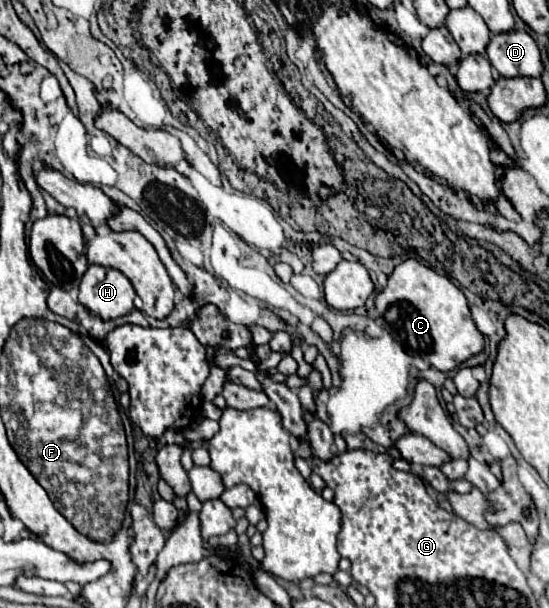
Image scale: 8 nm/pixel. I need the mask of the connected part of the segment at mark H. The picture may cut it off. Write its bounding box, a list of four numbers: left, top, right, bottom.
[80,265,136,319]

